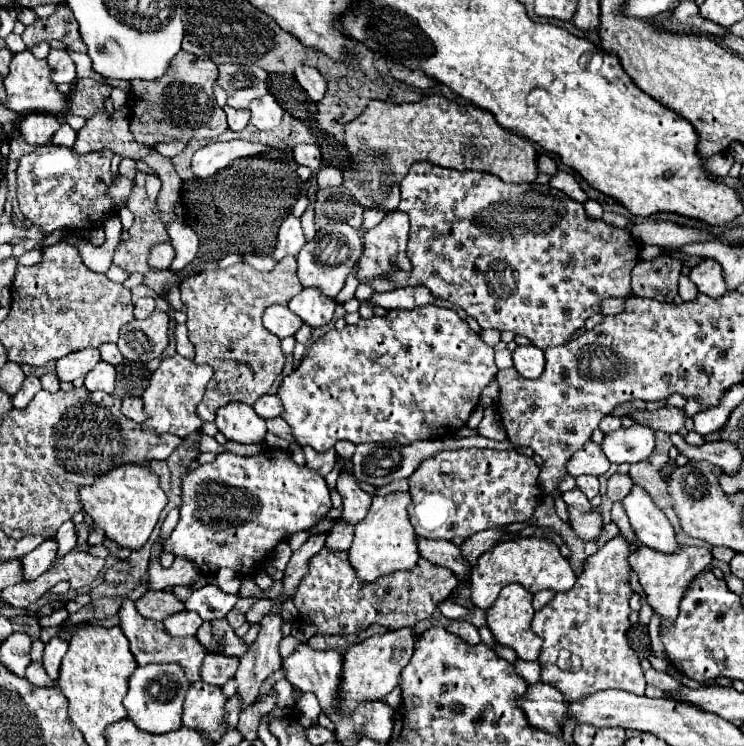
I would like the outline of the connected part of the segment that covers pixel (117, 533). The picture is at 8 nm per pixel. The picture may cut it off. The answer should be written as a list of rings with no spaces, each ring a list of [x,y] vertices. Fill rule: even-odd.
[[[123,464],[97,476],[91,486],[81,486],[79,502],[83,512],[97,522],[107,538],[115,540],[119,546],[137,550],[153,532],[163,508],[167,506],[167,496],[159,486],[159,478],[147,464]]]

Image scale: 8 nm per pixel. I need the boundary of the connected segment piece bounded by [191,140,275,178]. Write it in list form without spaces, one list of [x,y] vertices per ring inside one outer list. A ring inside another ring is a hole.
[[[231,140],[231,142],[213,142],[203,148],[199,148],[193,154],[193,172],[199,178],[209,178],[215,172],[227,168],[237,158],[247,156],[259,156],[263,152],[275,150],[269,144],[261,142],[249,142],[249,140]]]

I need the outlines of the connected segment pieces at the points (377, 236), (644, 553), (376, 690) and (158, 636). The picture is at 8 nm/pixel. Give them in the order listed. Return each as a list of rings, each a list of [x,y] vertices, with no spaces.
[[[405,212],[387,214],[375,228],[363,236],[363,254],[357,262],[355,276],[365,282],[377,276],[385,276],[391,270],[411,270],[407,260],[407,236],[409,220]]]
[[[643,546],[637,552],[631,552],[629,566],[639,576],[639,584],[643,588],[645,600],[653,608],[653,612],[657,612],[669,624],[673,624],[675,618],[677,618],[677,614],[679,614],[681,594],[685,592],[685,588],[689,586],[689,582],[699,572],[705,570],[705,566],[711,562],[711,558],[713,558],[711,552],[707,548],[701,548],[701,546],[681,546],[679,552],[675,552],[671,556],[655,552],[655,550]]]
[[[413,628],[393,630],[387,634],[375,634],[359,644],[353,644],[343,654],[343,670],[341,670],[341,684],[339,684],[339,702],[347,710],[355,710],[355,704],[383,700],[401,678],[401,668],[413,656]]]
[[[125,600],[119,614],[121,618],[121,630],[127,636],[129,644],[131,644],[131,652],[137,660],[139,666],[151,664],[151,662],[159,662],[159,664],[179,664],[185,670],[185,676],[189,682],[197,682],[201,680],[199,672],[201,672],[201,662],[205,658],[205,650],[201,648],[199,640],[193,638],[173,638],[167,636],[167,630],[163,626],[163,622],[155,622],[155,620],[147,620],[143,618],[135,608],[133,608],[133,600]]]

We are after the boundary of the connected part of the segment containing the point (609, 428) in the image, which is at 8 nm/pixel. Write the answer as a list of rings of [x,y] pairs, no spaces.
[[[605,416],[605,418],[601,420],[601,424],[599,424],[599,430],[601,430],[603,434],[613,432],[613,430],[619,430],[619,428],[621,428],[621,418],[619,418],[619,416]]]

